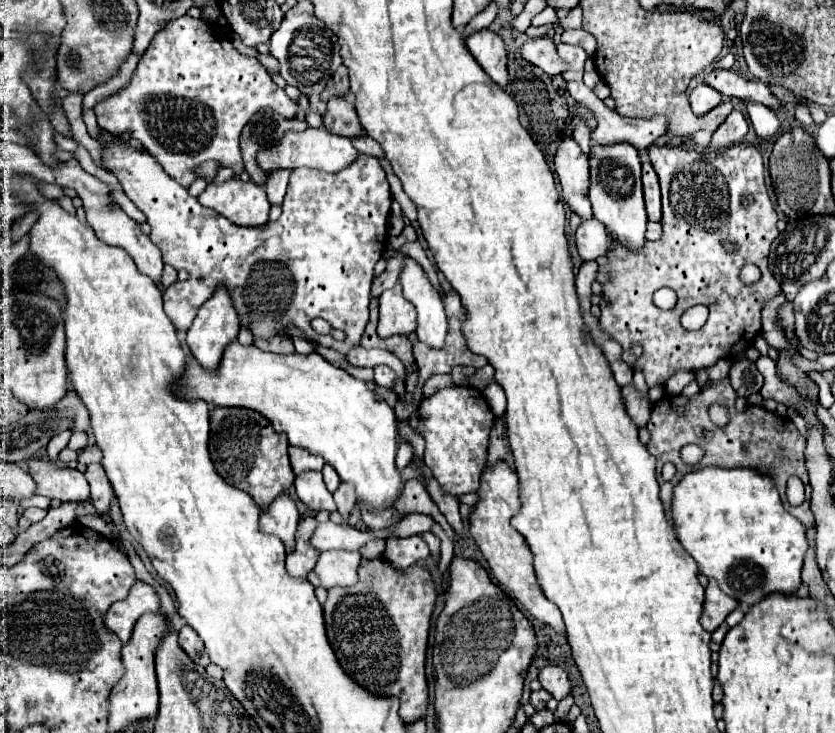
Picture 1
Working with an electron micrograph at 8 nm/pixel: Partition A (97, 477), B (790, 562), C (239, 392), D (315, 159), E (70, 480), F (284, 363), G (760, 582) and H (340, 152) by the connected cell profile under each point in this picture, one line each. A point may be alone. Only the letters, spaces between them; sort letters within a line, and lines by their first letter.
A
B G
C F
D H
E

